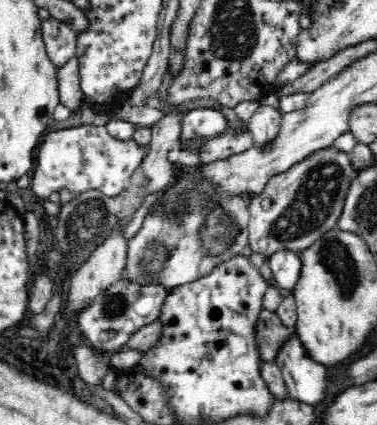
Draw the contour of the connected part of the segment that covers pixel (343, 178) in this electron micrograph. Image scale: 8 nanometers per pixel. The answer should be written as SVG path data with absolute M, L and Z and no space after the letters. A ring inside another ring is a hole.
M334 146L313 152L287 172L270 178L264 192L248 196L247 231L253 252L267 257L280 250L299 253L325 232L338 228L350 183L357 175L349 156ZM266 198L272 206L266 206Z

